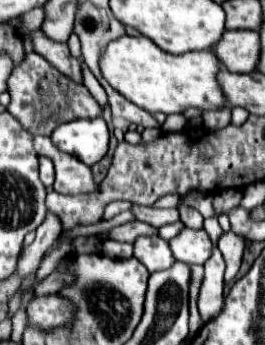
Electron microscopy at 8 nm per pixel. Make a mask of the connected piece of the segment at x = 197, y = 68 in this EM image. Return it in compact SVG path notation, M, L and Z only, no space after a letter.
M125 34L107 46L101 56L101 72L119 94L151 114L181 114L187 108L201 108L203 112L209 112L227 106L225 92L217 80L221 60L213 54L213 50L173 56L163 52L145 36Z

